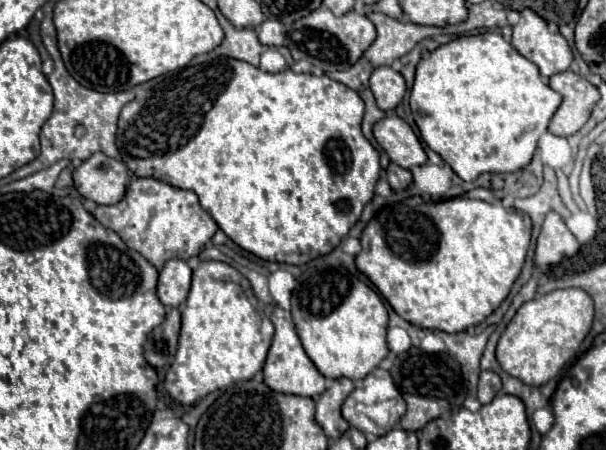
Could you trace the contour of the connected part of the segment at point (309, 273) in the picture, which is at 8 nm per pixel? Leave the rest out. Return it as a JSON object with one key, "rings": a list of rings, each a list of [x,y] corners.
{"rings":[[[316,266],[304,270],[302,276],[298,278],[298,286],[292,292],[292,318],[306,354],[316,364],[316,368],[328,378],[346,376],[350,380],[360,380],[366,374],[370,374],[388,354],[386,346],[388,312],[380,296],[368,284],[352,276],[348,270],[316,268]]]}

